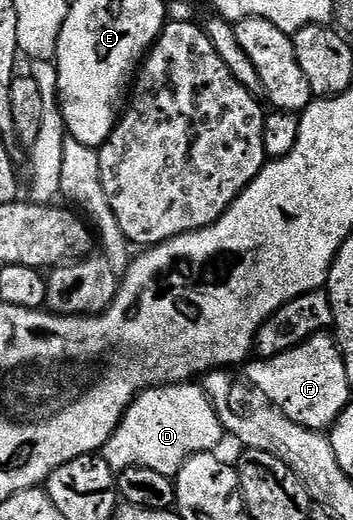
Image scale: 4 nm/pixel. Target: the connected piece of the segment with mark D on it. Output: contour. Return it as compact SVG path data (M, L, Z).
M181 383L178 385L158 385L154 389L144 390L144 392L136 397L132 406L124 413L124 418L120 421L119 428L116 429L112 438L104 445L102 456L106 459L106 463L110 463L110 467L117 471L129 469L130 467L150 467L150 471L159 471L161 475L166 475L167 477L175 479L190 458L195 457L197 453L212 453L213 451L216 451L216 448L218 448L224 440L226 440L226 434L224 431L224 424L220 422L220 415L212 405L212 401L208 398L208 394L204 392L199 384Z

